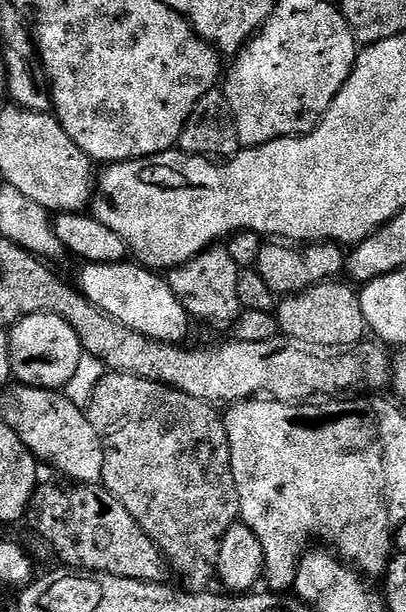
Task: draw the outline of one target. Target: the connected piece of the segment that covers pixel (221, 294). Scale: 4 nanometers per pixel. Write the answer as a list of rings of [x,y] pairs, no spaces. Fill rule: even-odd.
[[[211,248],[202,251],[182,266],[169,271],[170,287],[184,308],[195,319],[207,318],[210,322],[233,323],[242,314],[244,307],[238,295],[238,275],[240,267],[226,248]]]

